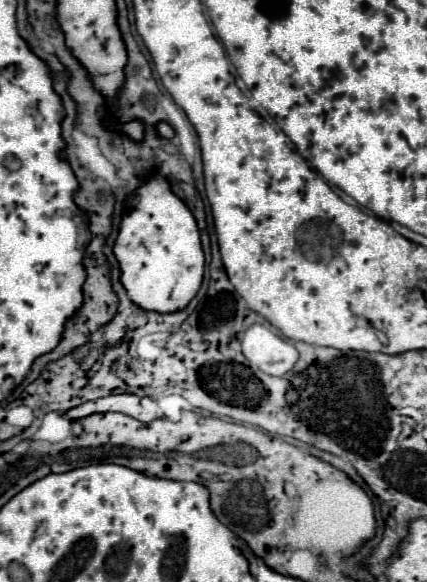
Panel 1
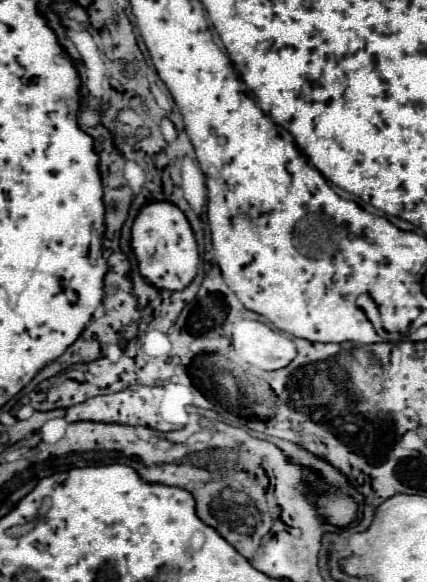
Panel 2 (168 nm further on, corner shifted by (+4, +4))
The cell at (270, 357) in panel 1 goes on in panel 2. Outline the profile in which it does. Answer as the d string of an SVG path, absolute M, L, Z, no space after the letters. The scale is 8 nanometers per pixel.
M243 319L233 325L231 345L243 361L265 371L283 369L297 355L295 343L287 335L251 319Z

